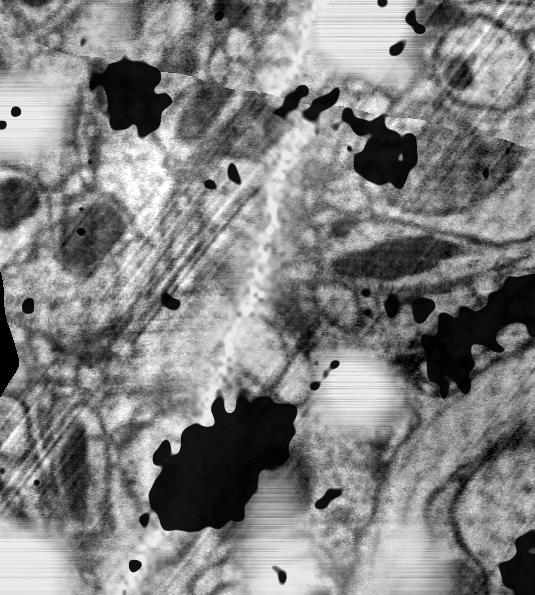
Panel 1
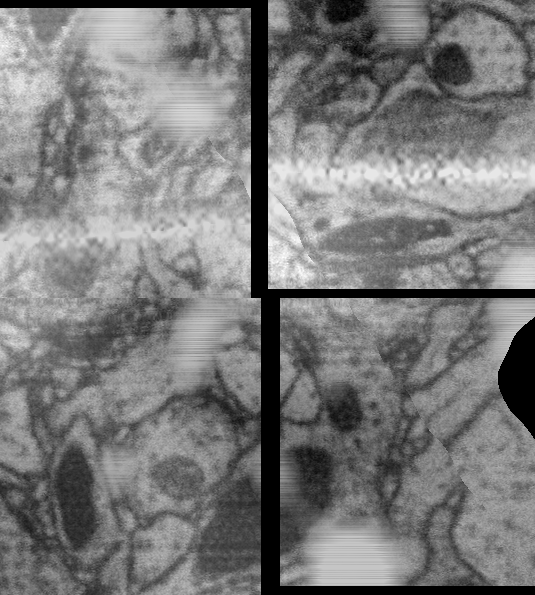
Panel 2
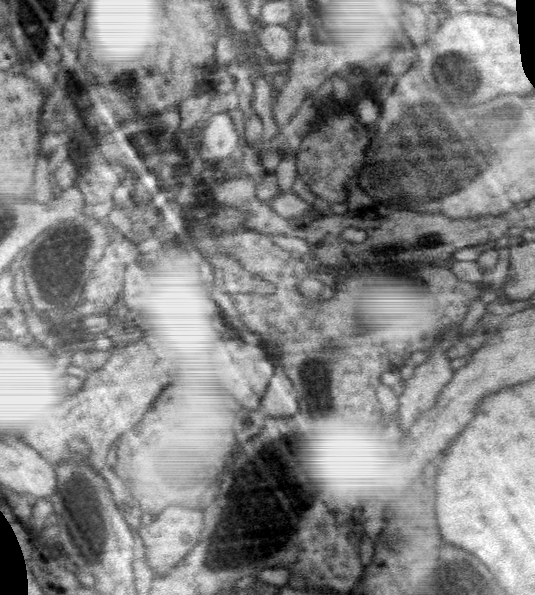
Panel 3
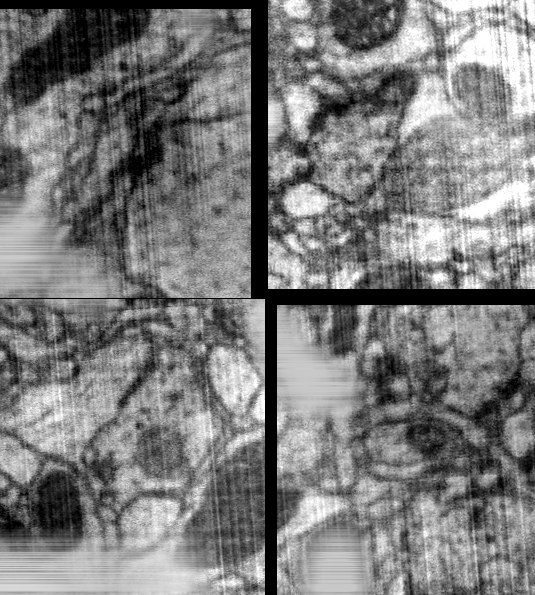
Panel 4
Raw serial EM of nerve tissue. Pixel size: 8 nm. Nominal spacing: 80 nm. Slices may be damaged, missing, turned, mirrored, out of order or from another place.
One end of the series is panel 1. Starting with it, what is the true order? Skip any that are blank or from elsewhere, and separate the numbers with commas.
1, 2, 3, 4

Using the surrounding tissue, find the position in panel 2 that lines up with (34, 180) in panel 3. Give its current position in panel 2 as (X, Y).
(34, 182)

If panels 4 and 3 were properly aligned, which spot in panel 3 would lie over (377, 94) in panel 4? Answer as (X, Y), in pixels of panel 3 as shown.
(356, 93)

